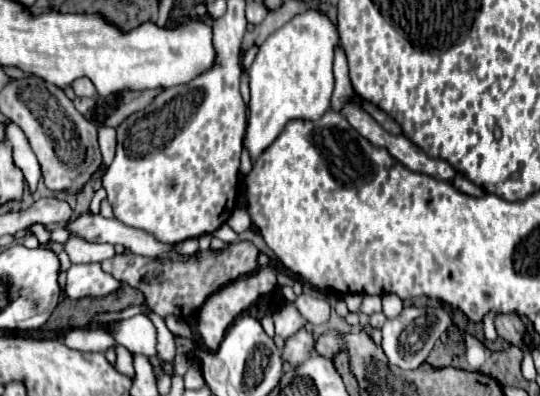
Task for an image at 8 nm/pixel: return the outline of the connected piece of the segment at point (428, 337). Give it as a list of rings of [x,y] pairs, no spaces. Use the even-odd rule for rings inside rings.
[[[405,307],[399,317],[385,321],[385,325],[381,329],[381,333],[383,333],[381,347],[383,347],[389,363],[393,363],[401,369],[419,367],[427,359],[427,355],[433,349],[439,335],[451,325],[451,315],[453,315],[453,311],[447,311],[445,307],[439,307],[439,309],[433,309],[433,307],[425,307],[425,309]]]

